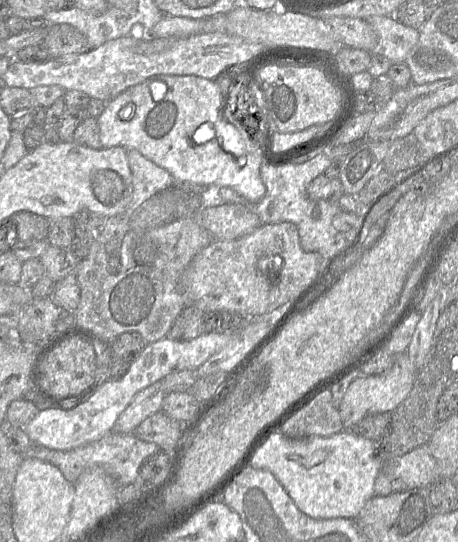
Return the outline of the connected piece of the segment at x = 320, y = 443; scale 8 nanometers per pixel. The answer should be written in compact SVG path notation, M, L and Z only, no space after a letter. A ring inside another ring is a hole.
M343 430L328 437L290 439L282 432L272 433L255 452L250 466L270 471L284 487L301 512L314 519L356 519L360 511L374 496L374 485L382 469L377 454L377 442Z

